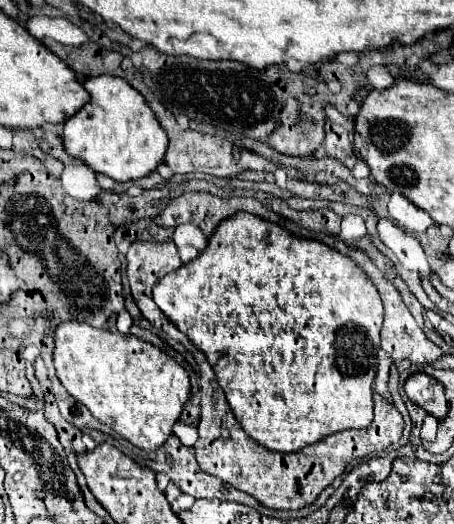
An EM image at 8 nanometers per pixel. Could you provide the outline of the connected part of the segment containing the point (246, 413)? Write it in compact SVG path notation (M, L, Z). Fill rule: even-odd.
M239 211L233 217L227 217L223 219L223 223L219 223L217 231L209 239L207 249L197 259L181 265L177 271L167 273L163 279L155 283L153 299L157 307L167 315L167 319L179 331L183 331L197 349L205 353L207 361L211 363L217 375L221 389L227 395L227 401L235 413L235 419L257 443L273 451L289 453L289 451L299 451L307 445L313 445L325 439L327 435L333 435L345 429L369 427L369 423L373 421L373 379L377 373L375 367L377 367L377 351L379 351L379 329L383 323L383 305L381 305L377 287L369 281L363 269L357 267L351 257L339 253L337 249L327 247L325 243L315 239L295 236L275 223L269 223L251 213Z

